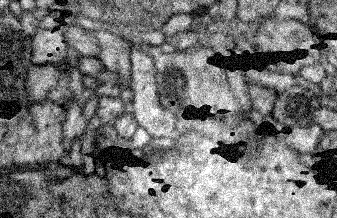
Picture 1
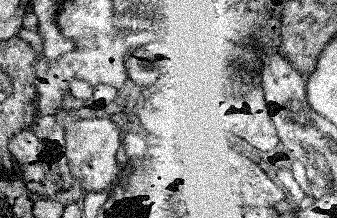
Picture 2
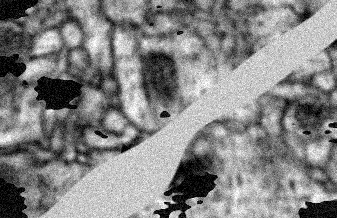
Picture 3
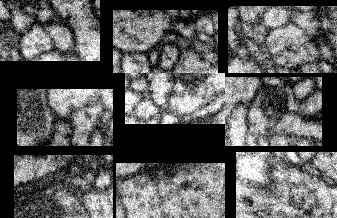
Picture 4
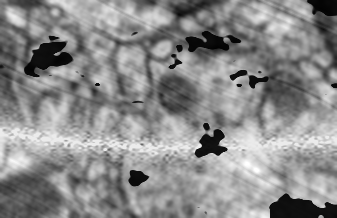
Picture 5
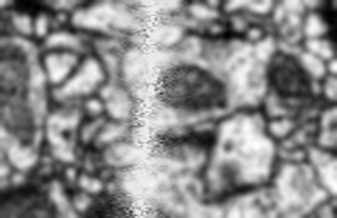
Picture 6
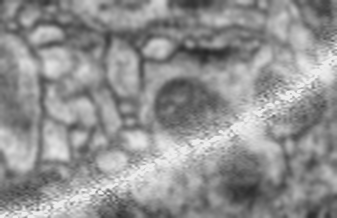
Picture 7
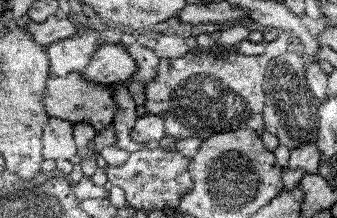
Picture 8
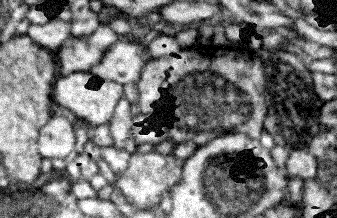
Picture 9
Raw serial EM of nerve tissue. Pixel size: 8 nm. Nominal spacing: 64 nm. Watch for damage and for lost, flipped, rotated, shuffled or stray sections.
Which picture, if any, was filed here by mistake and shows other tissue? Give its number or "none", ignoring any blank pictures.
2

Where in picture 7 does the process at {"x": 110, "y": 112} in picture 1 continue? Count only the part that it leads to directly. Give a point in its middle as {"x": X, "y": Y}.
{"x": 100, "y": 140}

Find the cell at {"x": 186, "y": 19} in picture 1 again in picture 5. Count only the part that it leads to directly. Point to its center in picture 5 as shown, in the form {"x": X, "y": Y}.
{"x": 187, "y": 22}

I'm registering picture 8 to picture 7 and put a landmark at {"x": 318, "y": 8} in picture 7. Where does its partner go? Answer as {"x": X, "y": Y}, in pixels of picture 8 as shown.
{"x": 334, "y": 1}

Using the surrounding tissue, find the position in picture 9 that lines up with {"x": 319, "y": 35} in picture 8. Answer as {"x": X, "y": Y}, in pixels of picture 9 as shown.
{"x": 316, "y": 36}

